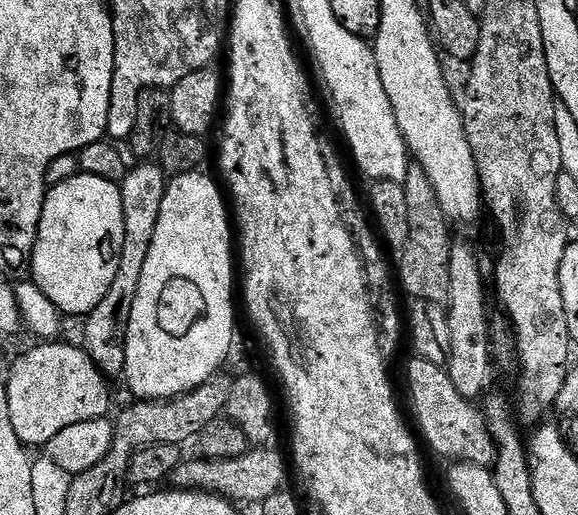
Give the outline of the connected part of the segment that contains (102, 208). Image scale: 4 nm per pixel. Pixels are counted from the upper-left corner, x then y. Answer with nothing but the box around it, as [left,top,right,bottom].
[31,173,123,317]

